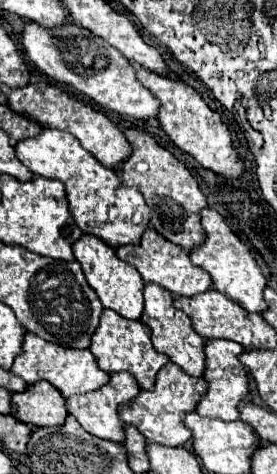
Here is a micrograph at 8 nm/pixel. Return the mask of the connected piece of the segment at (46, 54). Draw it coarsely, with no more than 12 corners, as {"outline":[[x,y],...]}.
{"outline":[[26,23],[22,45],[48,77],[108,111],[154,119],[160,101],[132,61],[66,23]]}

